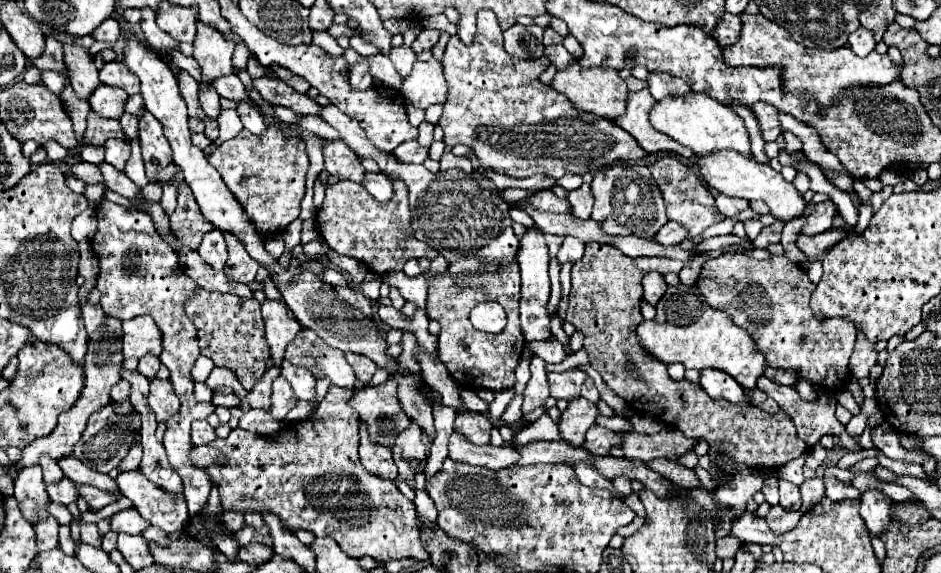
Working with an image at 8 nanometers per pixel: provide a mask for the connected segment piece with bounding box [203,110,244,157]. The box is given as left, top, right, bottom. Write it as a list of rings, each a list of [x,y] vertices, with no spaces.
[[[222,110],[218,116],[219,124],[219,137],[214,144],[209,145],[203,150],[206,157],[208,157],[211,152],[224,141],[237,136],[238,133],[244,128],[238,114],[234,110]]]

